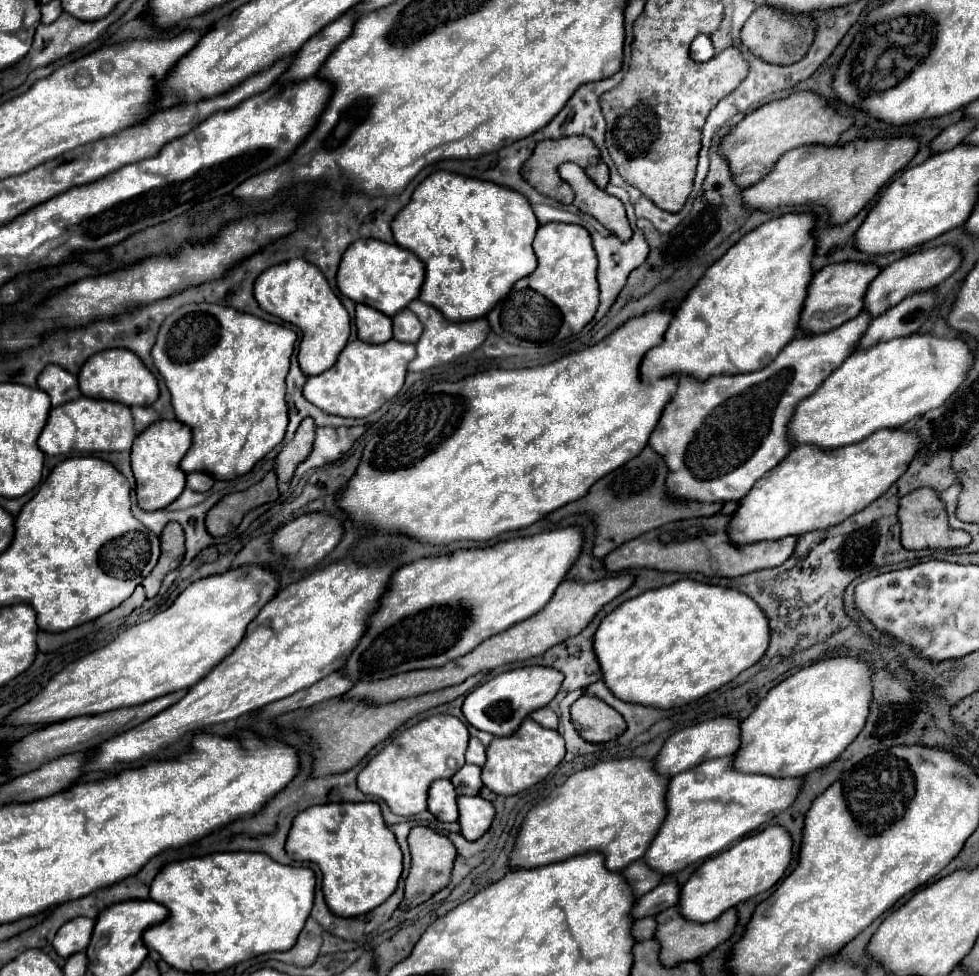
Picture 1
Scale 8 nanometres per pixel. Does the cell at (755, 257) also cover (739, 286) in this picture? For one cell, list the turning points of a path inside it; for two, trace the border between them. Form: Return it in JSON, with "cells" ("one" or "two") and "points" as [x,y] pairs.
{"cells":"one","points":[[739,279]]}

